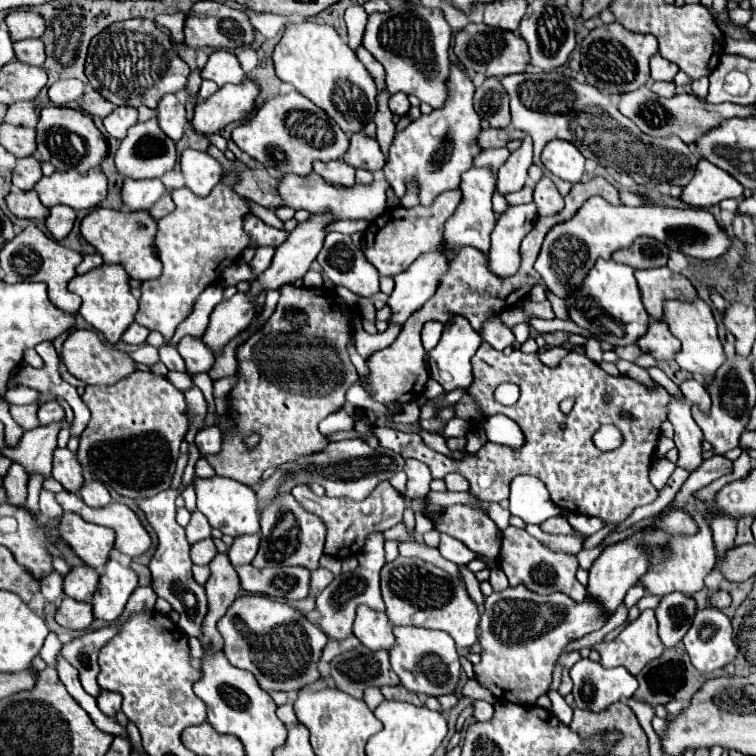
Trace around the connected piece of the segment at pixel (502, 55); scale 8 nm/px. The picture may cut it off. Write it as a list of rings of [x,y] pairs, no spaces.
[[[467,24],[461,32],[455,34],[455,54],[459,64],[469,72],[483,72],[485,76],[507,76],[515,72],[525,72],[529,68],[529,46],[525,40],[509,30],[489,28],[485,24]]]

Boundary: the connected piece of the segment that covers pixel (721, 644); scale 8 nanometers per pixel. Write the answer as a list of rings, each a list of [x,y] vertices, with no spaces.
[[[705,608],[697,612],[691,630],[683,638],[683,644],[691,664],[701,674],[719,670],[737,656],[731,620],[717,608]]]

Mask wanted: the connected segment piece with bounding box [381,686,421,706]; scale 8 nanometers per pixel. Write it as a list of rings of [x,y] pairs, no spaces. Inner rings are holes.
[[[383,686],[381,688],[381,694],[387,698],[387,700],[405,700],[405,702],[411,702],[411,704],[417,704],[421,706],[421,700],[417,694],[405,690],[403,686]]]

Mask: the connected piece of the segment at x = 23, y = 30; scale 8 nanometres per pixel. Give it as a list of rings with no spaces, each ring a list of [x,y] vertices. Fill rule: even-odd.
[[[13,10],[5,18],[5,24],[13,42],[25,38],[39,38],[45,32],[43,18],[31,10]]]

